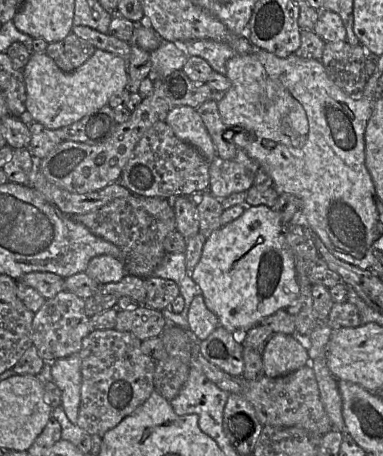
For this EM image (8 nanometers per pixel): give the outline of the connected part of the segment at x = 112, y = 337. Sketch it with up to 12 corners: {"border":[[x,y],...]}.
{"border":[[129,332],[78,352],[77,426],[102,437],[151,395],[155,362]]}

